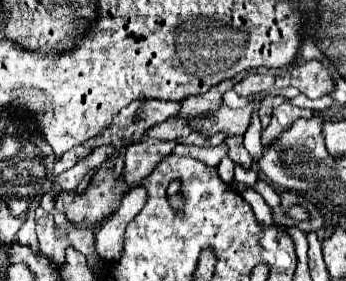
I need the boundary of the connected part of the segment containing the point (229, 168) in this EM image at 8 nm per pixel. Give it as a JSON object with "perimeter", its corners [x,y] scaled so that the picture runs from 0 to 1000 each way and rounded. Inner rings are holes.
{"perimeter":[[[647,559],[647,566],[636,573],[636,587],[630,587],[630,623],[636,623],[642,644],[659,651],[659,658],[676,644],[676,580],[671,580],[659,559]]]}

